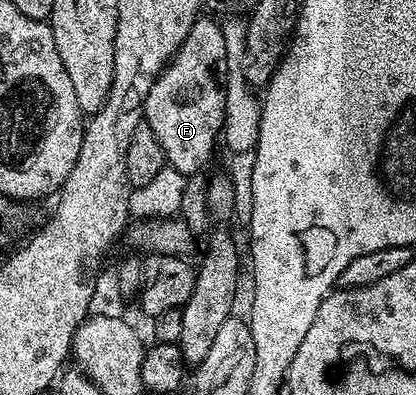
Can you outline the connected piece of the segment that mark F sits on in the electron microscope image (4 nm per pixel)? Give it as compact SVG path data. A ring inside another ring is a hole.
M198 18L194 26L190 26L186 42L178 46L176 55L165 64L154 86L150 86L150 94L146 94L143 123L154 130L154 138L158 138L158 146L162 146L167 167L181 172L181 177L203 173L216 148L216 140L218 144L221 139L228 73L223 27L212 20Z

